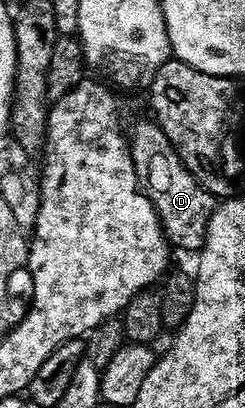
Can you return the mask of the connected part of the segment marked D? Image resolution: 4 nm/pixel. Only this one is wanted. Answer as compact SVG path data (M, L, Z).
M154 120L148 122L136 122L132 126L132 134L127 135L128 149L132 151L132 163L136 178L140 182L140 188L145 196L150 199L156 214L160 217L160 226L164 230L164 236L173 247L181 246L184 250L199 251L204 241L204 229L208 226L208 218L214 209L214 196L201 184L194 175L184 166L184 161L178 156L178 152L170 144L166 132Z

